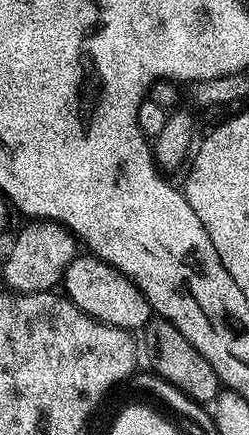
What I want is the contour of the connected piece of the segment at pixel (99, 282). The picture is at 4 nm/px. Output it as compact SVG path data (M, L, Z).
M75 256L62 276L60 286L65 297L97 322L121 330L141 331L146 323L151 321L152 311L148 300L136 288L136 284L128 280L119 270L109 266L107 262L101 262L93 256L82 257Z

